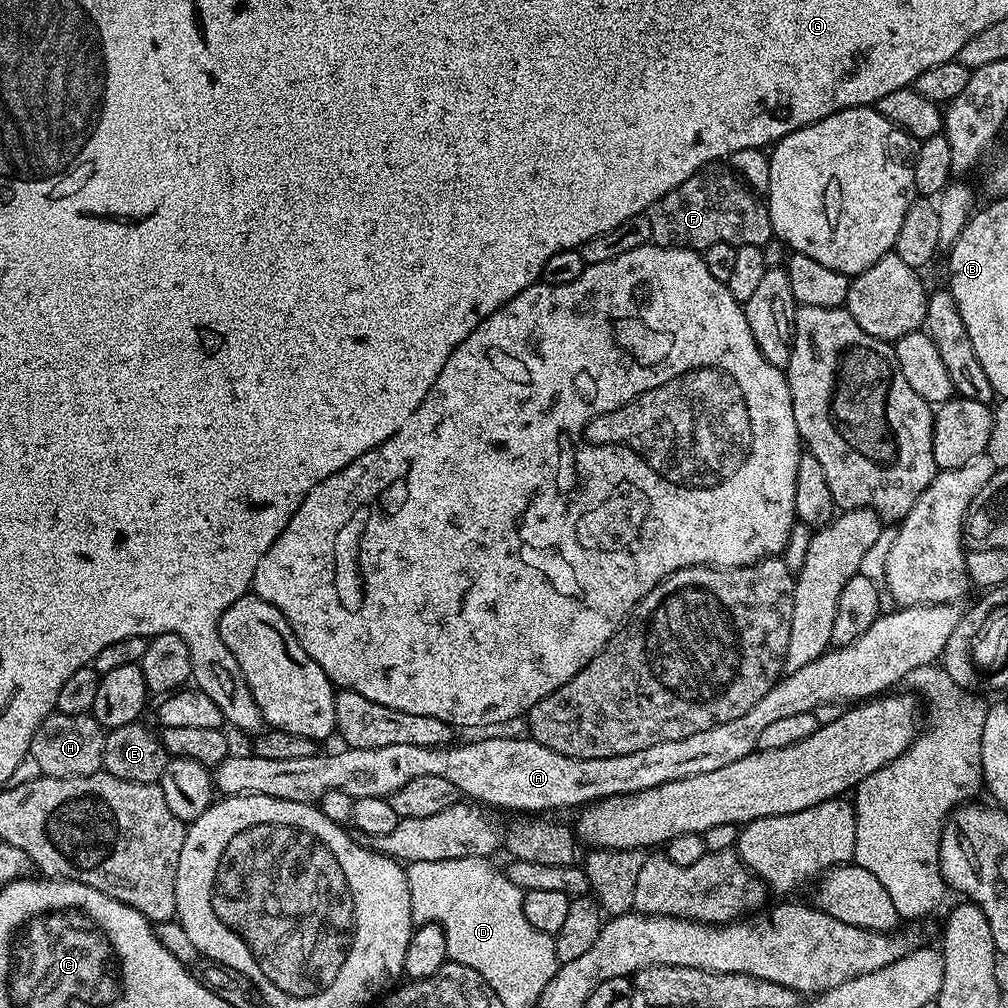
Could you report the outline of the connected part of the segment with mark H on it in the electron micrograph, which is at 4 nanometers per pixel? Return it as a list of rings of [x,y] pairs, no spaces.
[[[62,714],[48,716],[38,726],[32,739],[31,763],[40,767],[45,776],[89,776],[101,771],[105,729],[90,714]]]

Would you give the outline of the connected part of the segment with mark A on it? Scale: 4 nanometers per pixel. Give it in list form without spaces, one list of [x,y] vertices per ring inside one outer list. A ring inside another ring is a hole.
[[[963,603],[954,604],[915,604],[909,608],[900,606],[897,612],[885,611],[876,617],[876,621],[854,642],[833,647],[823,652],[810,666],[802,666],[802,670],[794,670],[781,675],[769,692],[762,694],[742,718],[734,718],[730,722],[722,722],[718,726],[710,726],[710,730],[698,730],[698,734],[690,734],[686,738],[674,738],[670,742],[658,742],[658,746],[646,746],[646,750],[634,750],[634,754],[618,754],[614,758],[570,758],[566,754],[558,754],[531,738],[515,740],[512,736],[488,736],[485,740],[476,740],[473,744],[455,746],[437,746],[423,748],[422,746],[382,746],[362,750],[361,748],[345,747],[344,752],[336,752],[333,756],[317,754],[310,758],[275,759],[262,758],[255,754],[236,756],[230,754],[214,769],[214,788],[224,796],[269,796],[282,798],[286,802],[302,802],[316,804],[328,790],[340,790],[352,797],[383,796],[394,794],[410,782],[410,778],[420,778],[426,774],[438,774],[454,782],[454,786],[465,797],[479,802],[481,805],[494,804],[498,808],[509,808],[516,814],[552,814],[555,808],[579,809],[587,806],[593,800],[605,800],[611,796],[625,796],[642,790],[650,790],[654,786],[662,786],[666,782],[674,782],[682,778],[694,778],[694,774],[710,774],[710,770],[722,770],[722,766],[730,766],[730,762],[738,762],[738,758],[746,758],[746,754],[757,751],[756,743],[763,728],[772,725],[778,718],[791,718],[794,714],[816,712],[823,704],[836,704],[839,700],[848,702],[864,702],[869,698],[879,697],[887,693],[895,684],[899,685],[918,666],[936,664],[943,657],[946,642],[950,642],[950,634],[954,634],[954,626],[964,618],[966,611]]]

